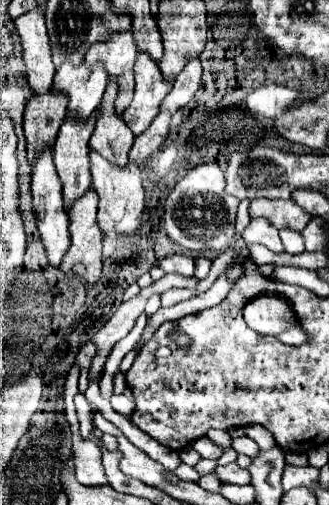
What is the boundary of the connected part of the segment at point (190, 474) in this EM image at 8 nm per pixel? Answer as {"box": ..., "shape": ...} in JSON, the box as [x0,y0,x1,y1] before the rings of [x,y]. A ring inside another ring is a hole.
{"box":[175,463,199,481],"shape":[[[181,463],[181,465],[175,469],[175,475],[177,475],[179,479],[183,479],[183,481],[199,481],[199,473],[197,473],[193,467],[185,465],[185,463]]]}

